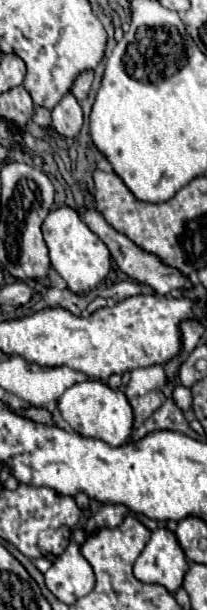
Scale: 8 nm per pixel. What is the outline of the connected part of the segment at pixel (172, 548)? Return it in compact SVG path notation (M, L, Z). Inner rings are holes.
M157 528L151 532L145 550L133 564L133 574L139 582L161 584L171 594L183 586L187 570L189 562L175 540L175 534L167 528Z

